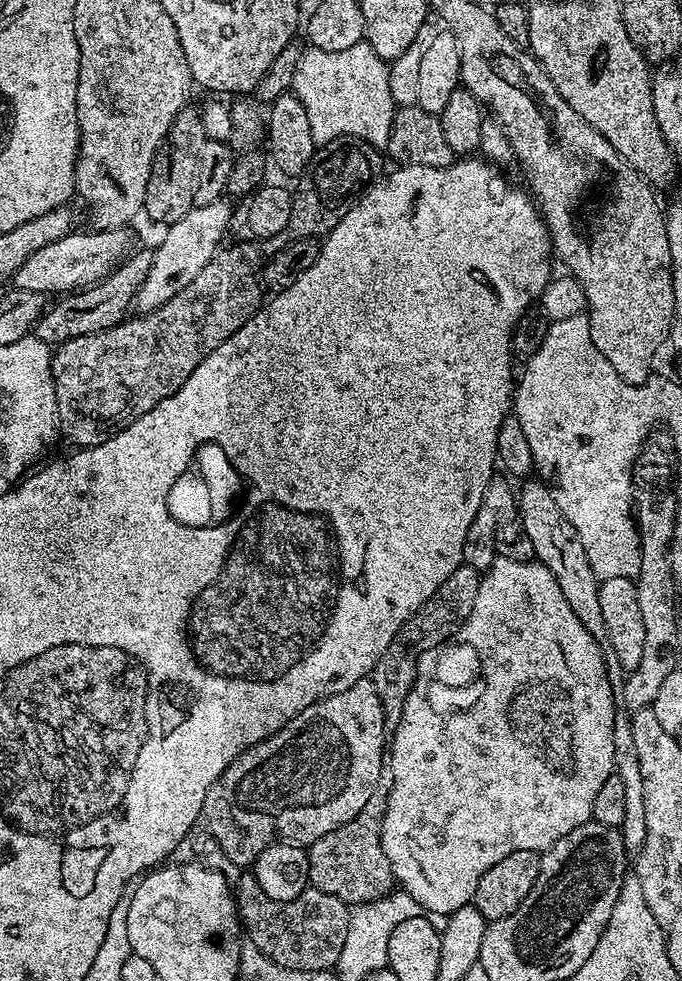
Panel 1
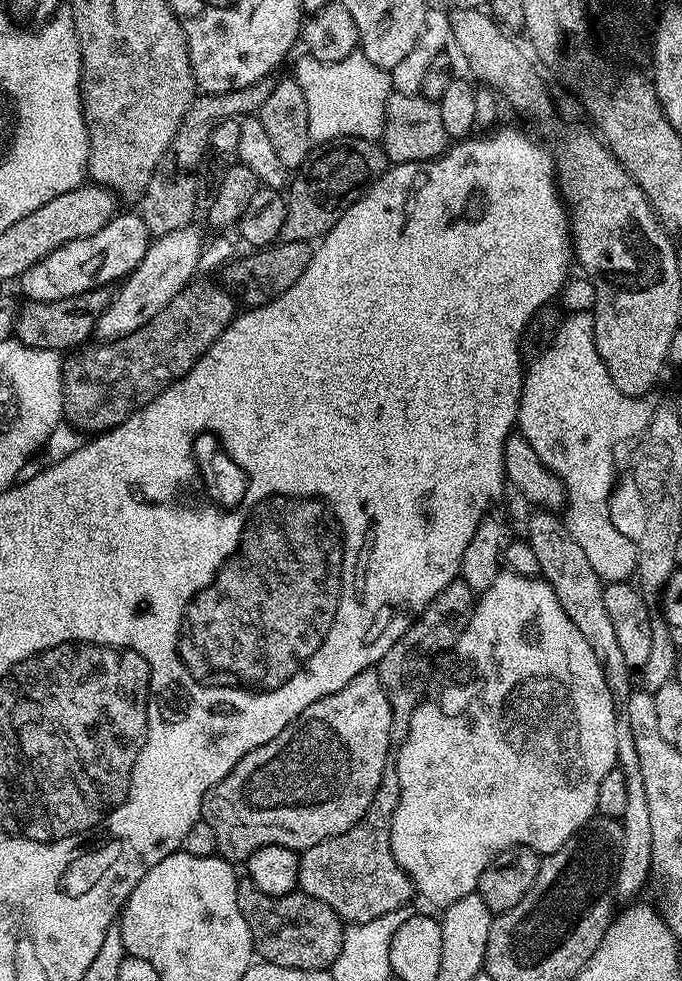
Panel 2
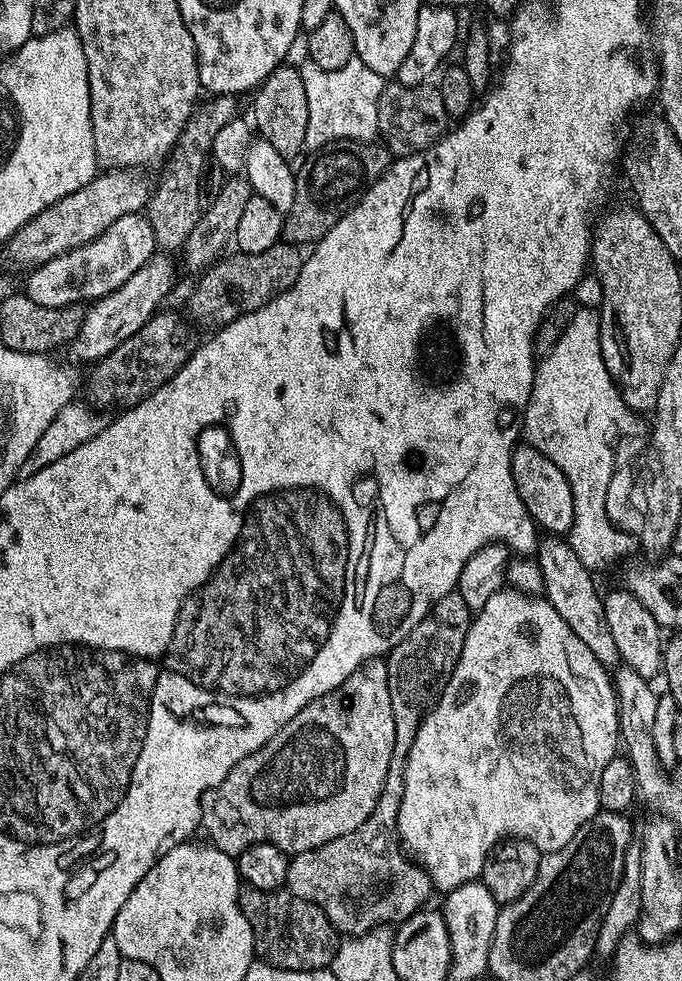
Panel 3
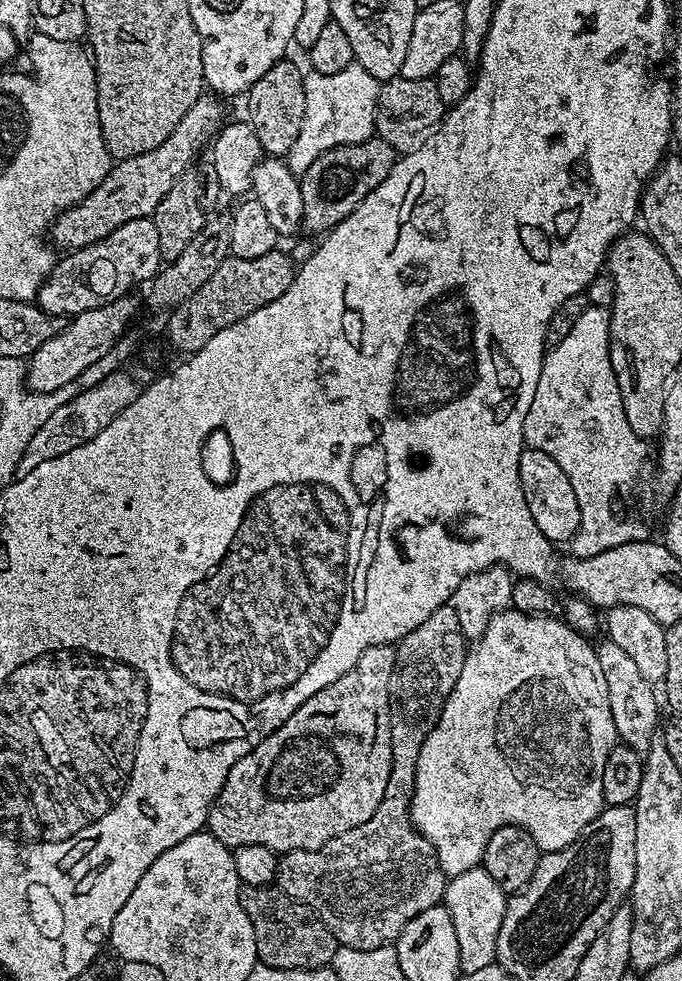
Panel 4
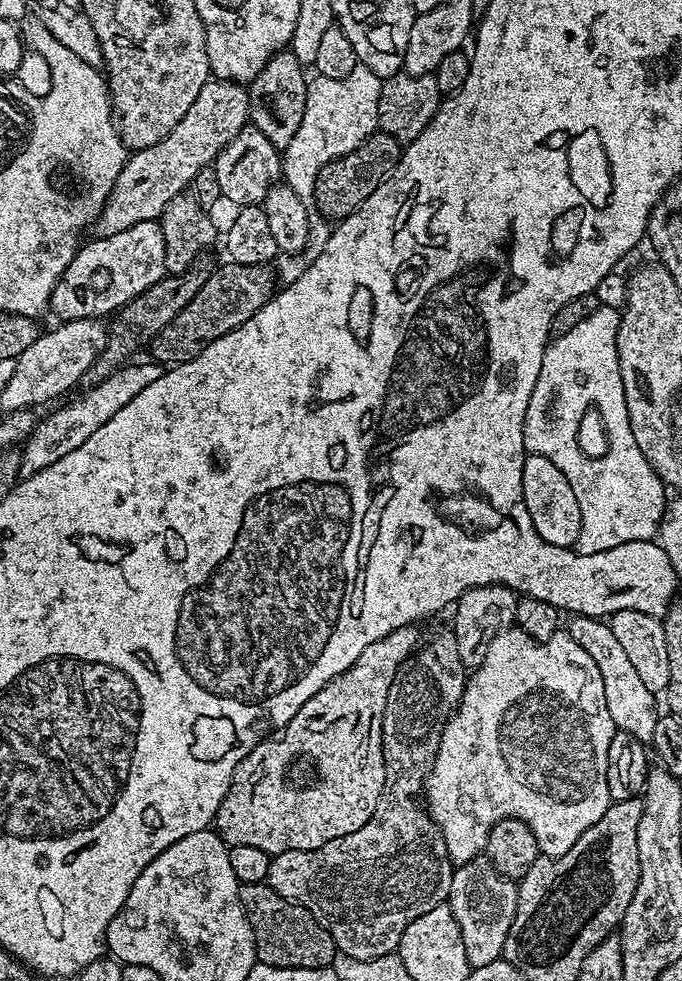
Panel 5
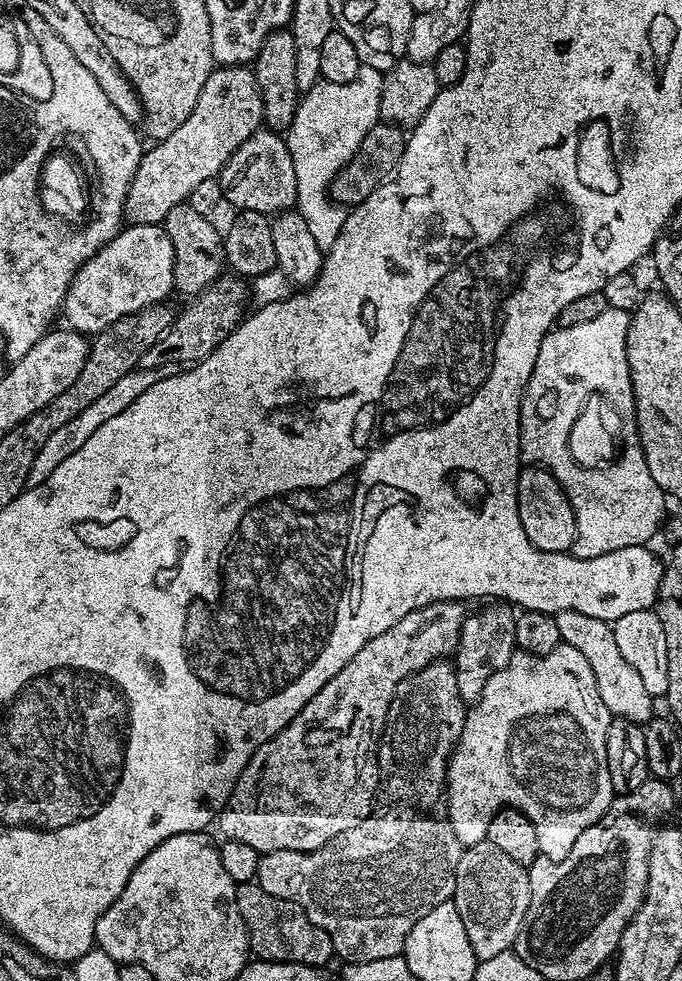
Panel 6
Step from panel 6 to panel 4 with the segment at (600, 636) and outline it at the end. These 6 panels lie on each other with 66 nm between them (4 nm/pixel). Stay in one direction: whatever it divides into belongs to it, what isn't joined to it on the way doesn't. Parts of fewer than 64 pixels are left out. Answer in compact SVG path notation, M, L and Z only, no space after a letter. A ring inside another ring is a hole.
M607 638L601 640L601 644L595 645L596 657L598 666L602 666L602 674L606 674L606 694L619 743L643 754L648 751L650 742L660 726L660 717L658 718L660 700L657 691L642 677L631 657L622 651L622 646Z

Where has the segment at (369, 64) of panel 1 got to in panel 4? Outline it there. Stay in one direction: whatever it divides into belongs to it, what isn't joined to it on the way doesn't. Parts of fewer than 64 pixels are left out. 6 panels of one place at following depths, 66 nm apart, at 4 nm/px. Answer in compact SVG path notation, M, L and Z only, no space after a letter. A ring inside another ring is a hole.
M353 62L338 74L318 74L309 71L304 78L306 86L306 118L302 118L302 130L298 142L290 146L286 163L290 171L303 174L326 150L338 146L360 144L373 139L376 130L376 99L381 81L376 80L363 66Z

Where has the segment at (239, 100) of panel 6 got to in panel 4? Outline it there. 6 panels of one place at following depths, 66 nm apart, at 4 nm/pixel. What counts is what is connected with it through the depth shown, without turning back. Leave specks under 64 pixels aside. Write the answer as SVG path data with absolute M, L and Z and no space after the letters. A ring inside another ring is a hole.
M212 94L200 96L198 102L194 102L194 106L186 110L182 122L174 126L174 134L170 134L170 138L166 138L162 146L154 146L154 150L146 150L146 154L117 159L94 191L86 194L82 202L70 206L52 221L51 243L57 249L62 248L60 250L88 247L92 243L102 242L126 222L155 217L158 202L162 202L162 198L170 194L170 186L174 186L176 179L197 163L196 155L203 148L205 151L206 145L225 123L224 108L219 102L221 103Z

